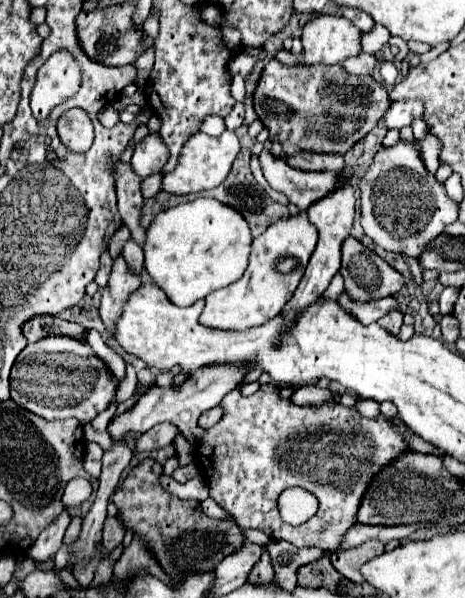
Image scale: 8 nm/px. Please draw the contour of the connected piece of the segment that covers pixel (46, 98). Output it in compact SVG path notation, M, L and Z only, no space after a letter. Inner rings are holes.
M56 50L36 74L36 84L30 94L34 118L44 120L54 110L54 106L62 104L78 92L80 82L82 70L78 60L74 60L68 50ZM62 62L68 66L64 66L64 70L58 70Z

